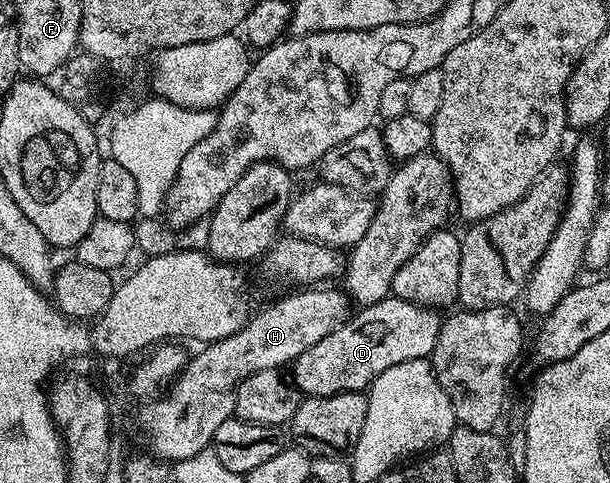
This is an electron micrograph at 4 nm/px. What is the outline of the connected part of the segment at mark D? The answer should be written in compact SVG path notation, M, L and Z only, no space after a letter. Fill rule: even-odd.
M388 295L385 299L366 304L358 314L350 315L349 319L341 324L334 332L327 334L311 350L303 350L299 358L295 358L291 365L292 383L305 396L330 396L340 392L365 392L383 370L391 370L391 366L399 366L399 362L407 362L415 358L429 358L433 355L433 347L439 338L443 320L436 316L432 307L424 304L412 304L406 300L400 300L398 296Z

